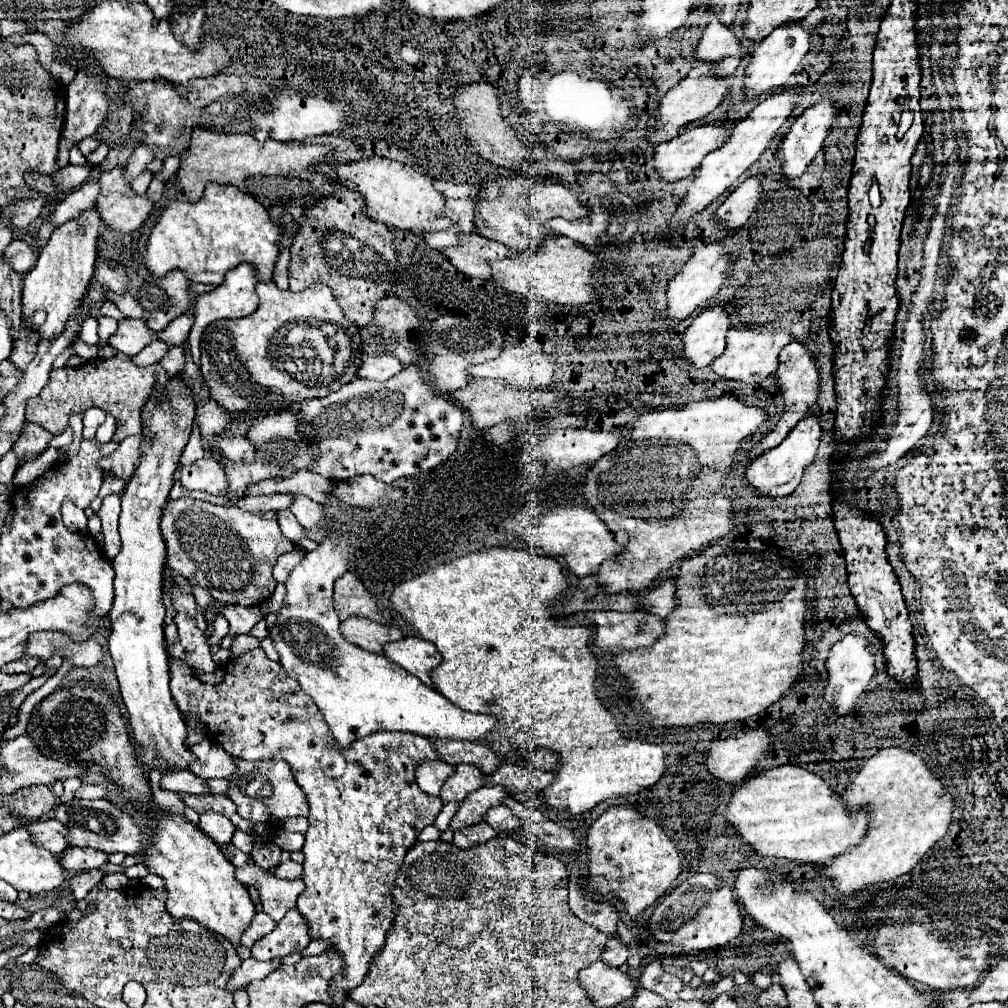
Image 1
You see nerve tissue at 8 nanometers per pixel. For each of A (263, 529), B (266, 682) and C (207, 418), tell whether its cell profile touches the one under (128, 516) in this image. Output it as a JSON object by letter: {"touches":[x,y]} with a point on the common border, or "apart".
{"A":{"touches":[159,525]},"B":{"touches":[170,689]},"C":{"touches":[194,414]}}

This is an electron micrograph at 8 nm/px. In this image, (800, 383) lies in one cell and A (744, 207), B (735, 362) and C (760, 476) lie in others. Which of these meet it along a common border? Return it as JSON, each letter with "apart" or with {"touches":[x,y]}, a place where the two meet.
{"A":"apart","B":{"touches":[778,356]},"C":{"touches":[781,441]}}

